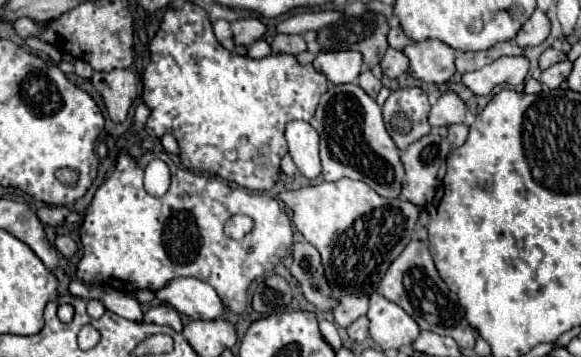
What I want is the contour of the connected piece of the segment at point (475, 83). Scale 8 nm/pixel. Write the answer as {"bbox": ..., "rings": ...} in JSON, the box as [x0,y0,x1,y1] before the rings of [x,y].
{"bbox":[461,56,529,96],"rings":[[[501,56],[493,64],[483,66],[481,70],[463,74],[461,82],[475,96],[487,96],[493,90],[493,86],[523,84],[527,72],[529,72],[529,60],[525,56]]]}

